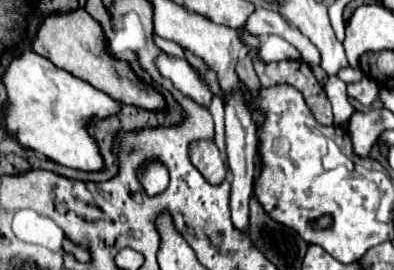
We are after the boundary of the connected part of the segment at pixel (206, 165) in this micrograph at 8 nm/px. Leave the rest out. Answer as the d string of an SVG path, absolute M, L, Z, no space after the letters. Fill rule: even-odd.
M197 141L191 145L191 157L193 157L193 165L197 165L197 169L201 171L201 175L207 181L223 181L227 175L227 167L219 155L219 149L213 141Z

